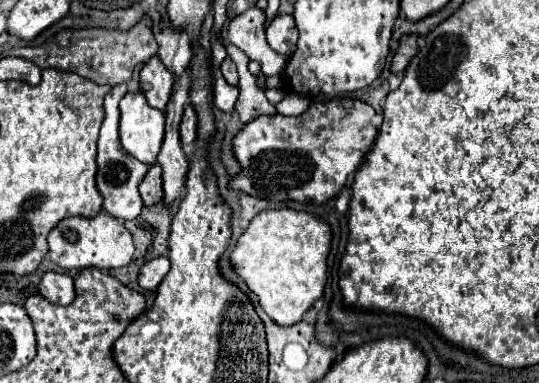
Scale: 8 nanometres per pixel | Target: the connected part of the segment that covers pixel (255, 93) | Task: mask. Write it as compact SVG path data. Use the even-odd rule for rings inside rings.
M222 36L222 44L224 44L228 56L232 58L232 62L238 68L240 96L238 96L238 102L236 102L236 110L240 114L242 124L250 122L250 118L256 118L258 114L276 114L276 108L266 100L264 90L258 86L256 76L252 76L250 70L248 70L248 62L250 62L248 56L242 50L238 50L234 44L230 44L224 36Z

